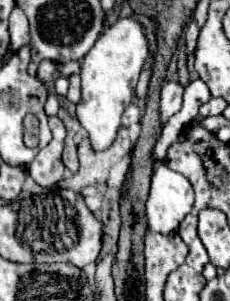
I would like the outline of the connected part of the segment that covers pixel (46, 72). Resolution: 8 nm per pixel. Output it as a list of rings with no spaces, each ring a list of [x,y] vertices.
[[[43,60],[41,64],[39,64],[39,70],[37,70],[37,78],[41,80],[41,82],[47,82],[47,80],[51,80],[53,78],[53,74],[57,72],[57,64],[53,64],[51,60]]]

